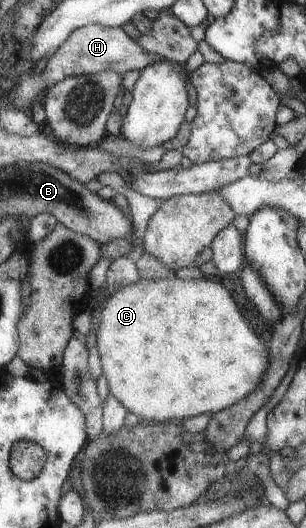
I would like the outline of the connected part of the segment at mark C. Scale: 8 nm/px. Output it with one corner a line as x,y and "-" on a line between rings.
209,276
187,281
178,278
139,279
137,283
109,293
111,296
103,307
99,329
97,329
97,351
101,355
102,375
105,375
107,383
109,383
110,393
113,393
127,407
131,418
148,422
163,422
166,420
179,422
181,419
191,418
203,413
215,414
253,394
262,383
263,378
266,377
267,367
270,366
271,353
267,353
263,341
255,335
255,331
251,331
251,325
243,319
243,315
241,315
237,303
233,301
231,293
221,283
209,281

